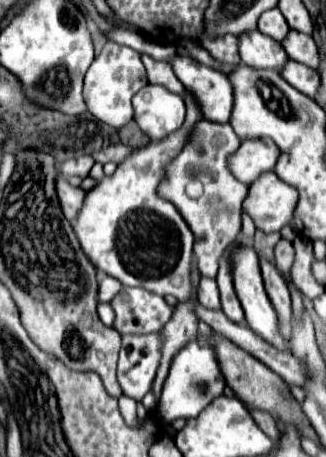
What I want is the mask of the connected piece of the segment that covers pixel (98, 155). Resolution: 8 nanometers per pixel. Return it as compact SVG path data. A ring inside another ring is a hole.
M114 144L114 146L108 146L106 150L100 150L100 152L92 152L92 158L100 164L106 164L106 162L124 162L130 154L134 152L132 146L124 146L124 144Z

